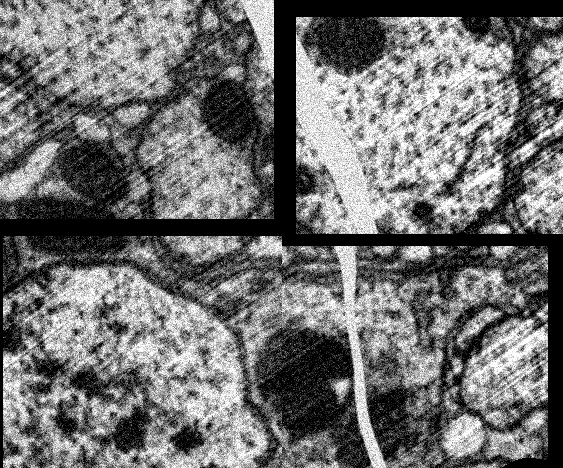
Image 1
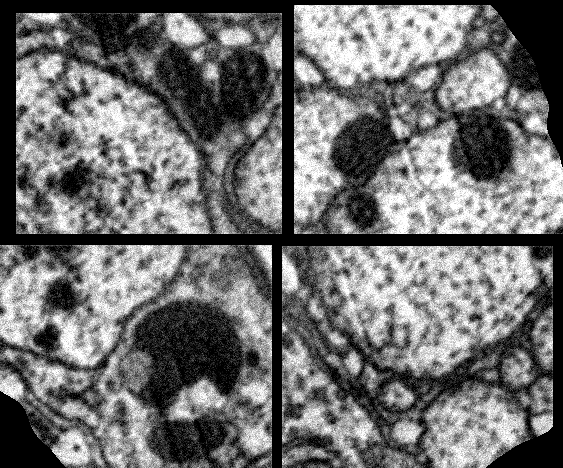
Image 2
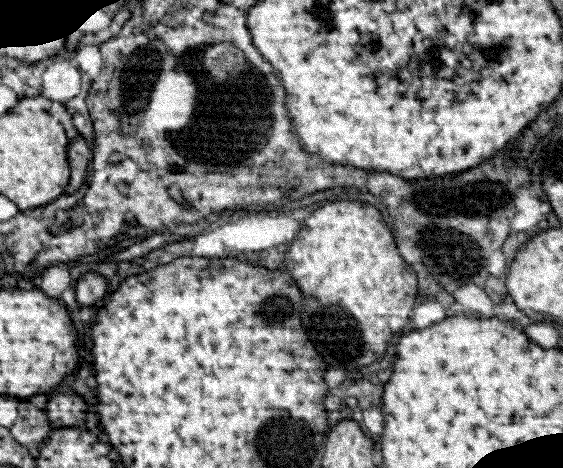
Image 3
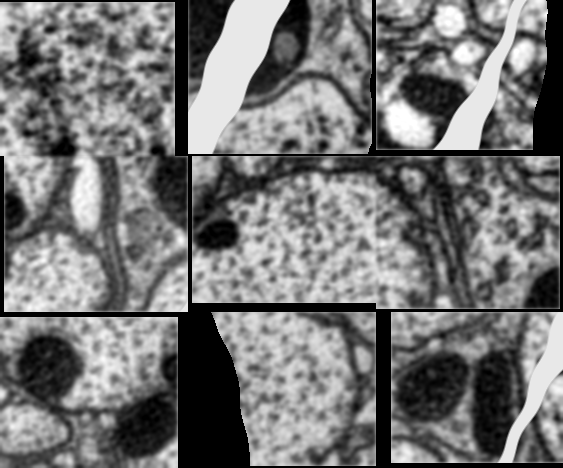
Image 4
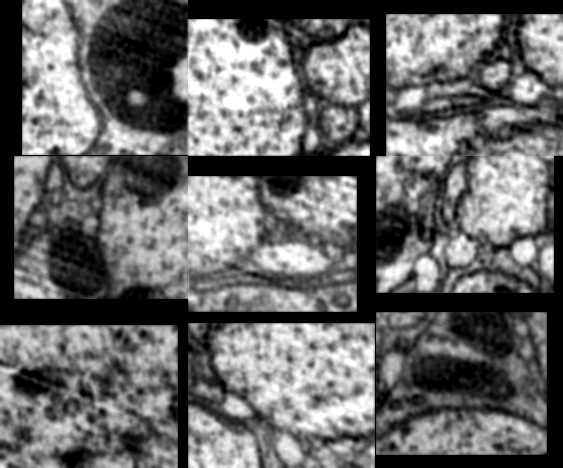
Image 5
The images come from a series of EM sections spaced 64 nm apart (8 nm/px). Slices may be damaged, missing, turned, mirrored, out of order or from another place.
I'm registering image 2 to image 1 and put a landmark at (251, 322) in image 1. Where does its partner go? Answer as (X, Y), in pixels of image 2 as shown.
(197, 281)

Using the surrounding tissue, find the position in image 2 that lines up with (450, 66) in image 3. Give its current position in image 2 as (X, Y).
(74, 163)

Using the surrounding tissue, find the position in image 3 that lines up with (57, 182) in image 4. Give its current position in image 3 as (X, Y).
(240, 266)

